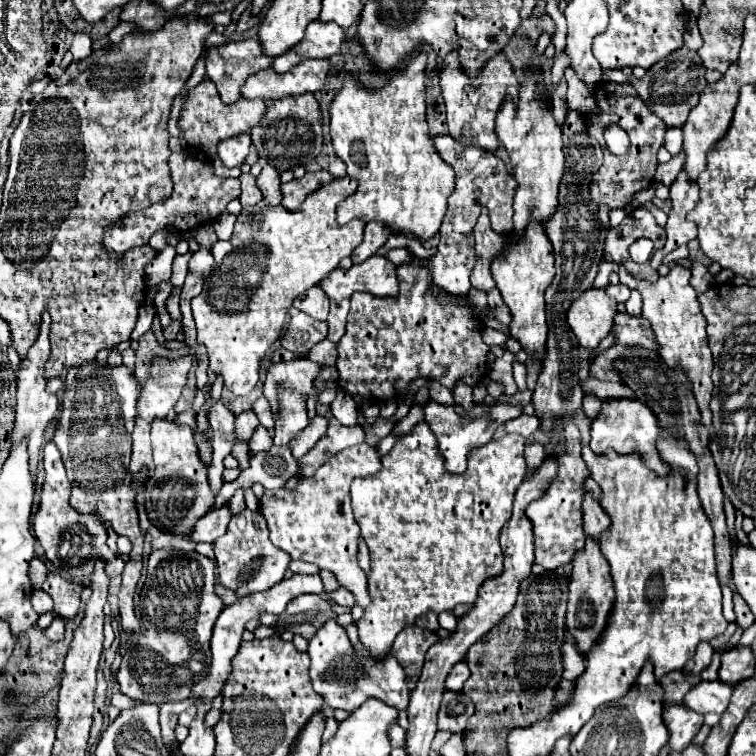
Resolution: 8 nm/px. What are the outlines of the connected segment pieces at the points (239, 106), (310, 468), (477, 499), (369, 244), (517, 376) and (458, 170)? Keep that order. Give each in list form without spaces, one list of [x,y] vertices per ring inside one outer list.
[[[205,79],[201,81],[197,87],[193,87],[183,103],[183,111],[179,117],[179,129],[183,131],[187,143],[203,149],[205,153],[209,153],[211,157],[217,153],[217,145],[223,139],[241,135],[241,133],[249,133],[265,115],[265,103],[263,99],[239,99],[235,103],[225,105],[217,91],[215,91],[215,83]]]
[[[329,419],[329,429],[325,437],[315,445],[315,449],[311,449],[299,461],[299,469],[303,471],[305,477],[309,477],[311,473],[315,473],[315,469],[319,469],[329,459],[329,455],[335,455],[345,447],[359,445],[363,443],[363,439],[365,439],[365,431],[361,425],[345,427],[337,419]]]
[[[419,421],[413,431],[397,439],[395,447],[381,459],[383,467],[375,475],[357,477],[351,483],[351,503],[355,521],[361,527],[371,553],[369,595],[371,605],[365,609],[359,627],[359,639],[373,657],[389,653],[399,631],[413,625],[419,615],[429,611],[451,611],[455,605],[475,603],[479,587],[485,579],[497,577],[503,571],[503,551],[499,547],[501,527],[511,517],[513,497],[523,483],[527,465],[523,457],[525,439],[521,435],[503,435],[491,439],[487,445],[469,453],[469,467],[465,473],[447,473],[443,455],[435,443],[427,421]]]
[[[377,221],[367,223],[367,227],[365,227],[365,239],[363,239],[363,243],[351,255],[353,263],[363,263],[371,255],[375,255],[375,251],[387,241],[389,235],[391,235],[391,229],[387,229],[387,225],[381,225]]]
[[[514,359],[513,377],[519,391],[524,391],[527,389],[526,375],[527,375],[526,365]]]
[[[439,135],[433,138],[435,148],[439,156],[455,169],[455,189],[449,197],[449,211],[441,225],[441,243],[439,253],[431,259],[423,259],[425,265],[431,267],[431,273],[435,277],[435,283],[449,291],[451,295],[467,295],[471,289],[469,273],[475,265],[473,257],[473,235],[471,229],[477,223],[477,217],[481,213],[481,207],[489,209],[491,225],[497,233],[507,233],[513,229],[513,193],[517,181],[509,175],[505,169],[505,163],[487,153],[485,149],[475,149],[475,145],[465,147],[450,135]]]

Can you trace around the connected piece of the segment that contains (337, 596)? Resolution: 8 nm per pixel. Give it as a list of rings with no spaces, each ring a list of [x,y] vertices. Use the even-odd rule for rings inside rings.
[[[339,587],[333,593],[327,593],[327,601],[337,603],[337,605],[343,605],[343,607],[353,607],[355,605],[355,597],[347,589],[343,589],[343,587]]]

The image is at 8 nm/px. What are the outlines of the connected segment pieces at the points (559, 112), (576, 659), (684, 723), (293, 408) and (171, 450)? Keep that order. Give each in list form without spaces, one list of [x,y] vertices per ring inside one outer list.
[[[561,79],[557,89],[551,93],[551,109],[553,109],[553,115],[557,119],[559,125],[563,125],[565,121],[565,115],[567,115],[567,103],[565,103],[565,93],[567,93],[567,81]]]
[[[567,641],[563,645],[563,665],[565,665],[565,671],[563,671],[563,677],[569,679],[569,681],[577,681],[579,679],[579,673],[583,673],[585,665],[583,665],[583,657],[581,653],[577,651],[575,643]]]
[[[683,701],[667,703],[665,711],[663,711],[663,719],[665,719],[665,725],[671,735],[669,747],[675,751],[685,749],[703,725],[703,715],[691,713],[691,709],[687,709],[683,705]]]
[[[279,393],[279,421],[275,421],[275,445],[287,445],[307,427],[307,397],[303,393]]]
[[[155,419],[151,425],[151,445],[155,457],[153,481],[145,491],[145,509],[151,523],[163,533],[189,537],[197,519],[213,507],[213,493],[207,481],[207,467],[197,455],[193,431],[167,419]]]

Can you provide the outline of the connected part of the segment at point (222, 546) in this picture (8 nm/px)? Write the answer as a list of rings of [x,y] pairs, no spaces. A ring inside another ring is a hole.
[[[249,509],[231,517],[227,533],[219,537],[213,543],[213,547],[215,547],[221,583],[233,589],[239,597],[265,591],[277,585],[283,579],[291,561],[289,553],[283,553],[283,549],[271,545],[267,533],[267,521],[263,521],[263,515],[259,511],[249,511]]]

